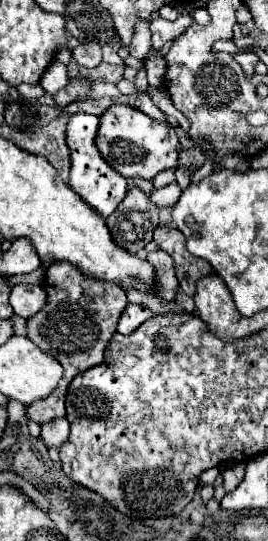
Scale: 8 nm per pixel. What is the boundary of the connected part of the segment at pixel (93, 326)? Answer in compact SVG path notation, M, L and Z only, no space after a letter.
M55 262L47 272L43 280L43 288L47 290L47 304L45 308L35 314L31 320L27 320L29 328L29 340L35 342L43 352L53 354L59 364L65 368L65 374L61 378L61 384L57 390L49 394L45 400L37 400L29 404L27 412L29 418L47 424L53 418L65 416L65 396L71 380L103 362L103 352L117 332L117 322L129 304L125 298L125 292L111 284L111 282L99 282L99 280L85 280L75 266L69 262Z

